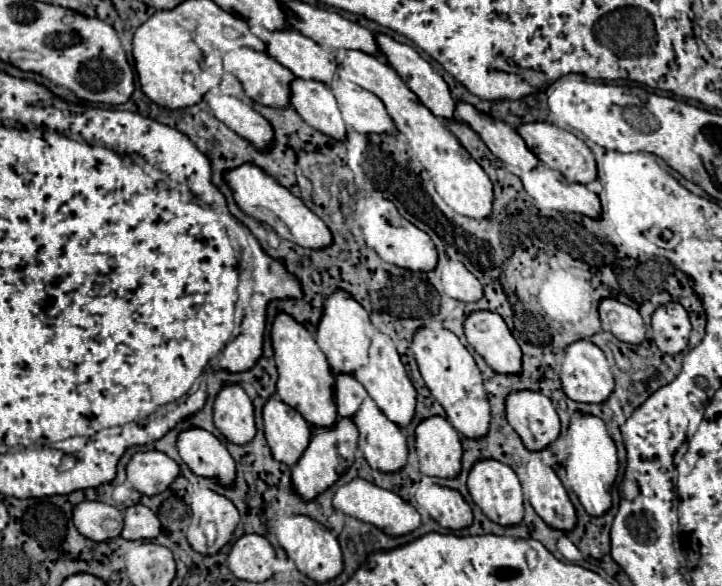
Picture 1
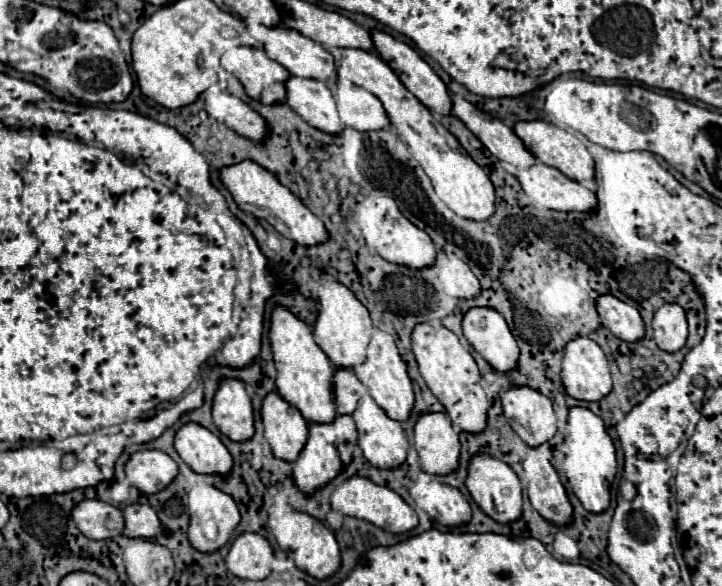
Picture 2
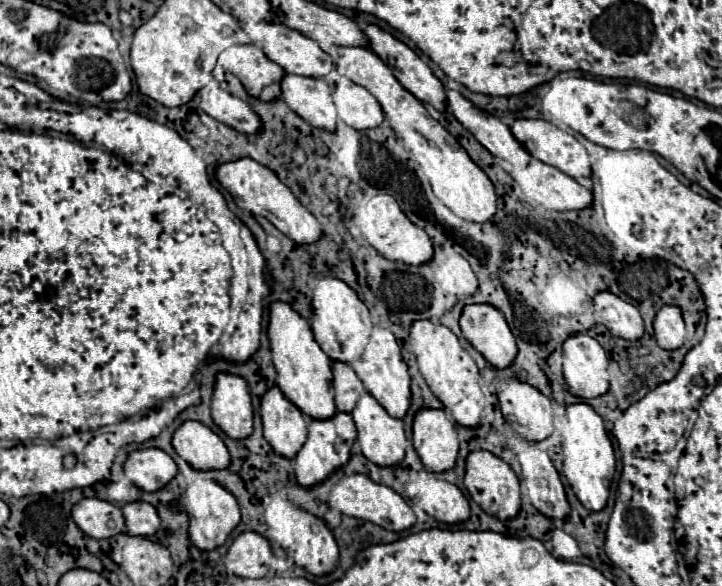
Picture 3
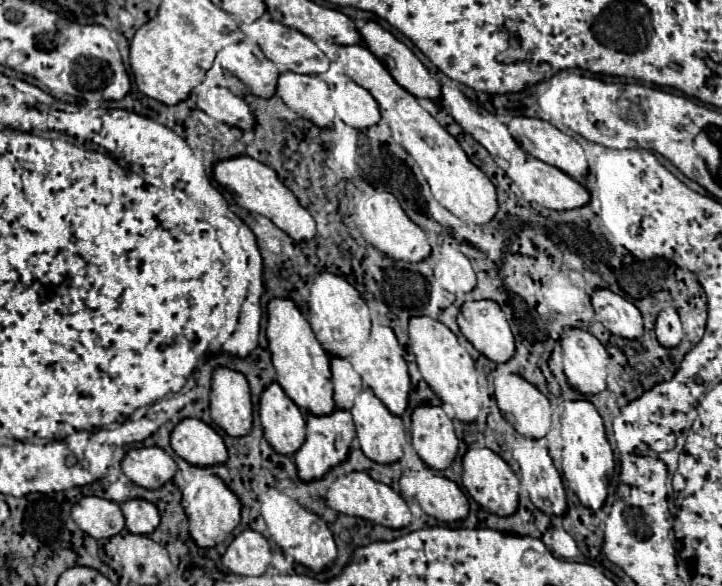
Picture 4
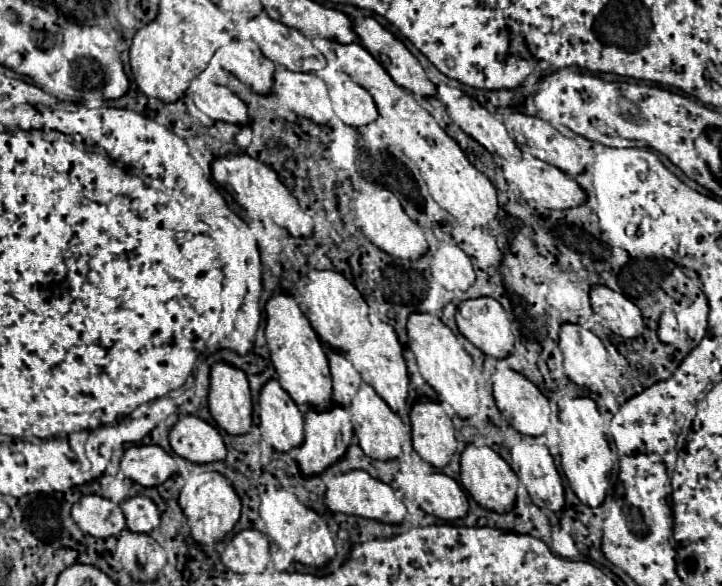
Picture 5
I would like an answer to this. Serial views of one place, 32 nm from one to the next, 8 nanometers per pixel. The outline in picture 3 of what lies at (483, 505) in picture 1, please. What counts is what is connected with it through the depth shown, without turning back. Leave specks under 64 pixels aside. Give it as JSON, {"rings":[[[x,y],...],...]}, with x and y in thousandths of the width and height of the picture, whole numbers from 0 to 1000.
{"rings":[[[657,768],[648,785],[645,785],[645,812],[643,812],[643,829],[648,833],[654,853],[665,860],[665,867],[690,884],[690,887],[709,887],[720,874],[720,819],[712,809],[712,802],[684,775],[673,768]]]}

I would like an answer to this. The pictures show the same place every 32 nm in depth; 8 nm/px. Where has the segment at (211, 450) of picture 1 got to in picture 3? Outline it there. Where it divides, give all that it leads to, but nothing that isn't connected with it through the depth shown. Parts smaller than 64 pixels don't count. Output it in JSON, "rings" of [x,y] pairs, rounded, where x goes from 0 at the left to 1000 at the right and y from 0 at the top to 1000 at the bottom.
{"rings":[[[260,717],[241,737],[241,768],[269,802],[310,802],[319,792],[319,775],[288,727]]]}

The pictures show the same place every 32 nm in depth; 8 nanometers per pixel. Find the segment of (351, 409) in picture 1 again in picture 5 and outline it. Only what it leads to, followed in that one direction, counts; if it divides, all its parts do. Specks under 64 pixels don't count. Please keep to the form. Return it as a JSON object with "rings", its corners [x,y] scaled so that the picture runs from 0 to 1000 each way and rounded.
{"rings":[[[457,601],[457,635],[460,635],[460,683],[468,693],[485,693],[490,672],[501,659],[499,638],[490,631],[490,625],[468,601]]]}

